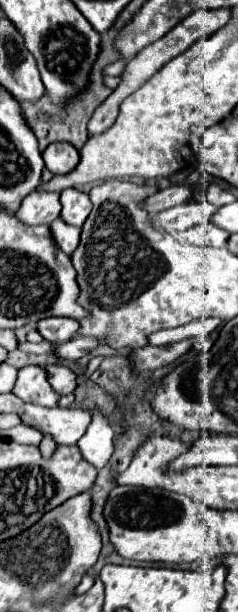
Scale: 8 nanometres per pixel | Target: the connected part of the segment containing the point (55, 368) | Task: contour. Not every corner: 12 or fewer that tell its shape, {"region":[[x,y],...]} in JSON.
{"region":[[45,365],[47,381],[59,395],[73,393],[75,373],[65,365]]}

